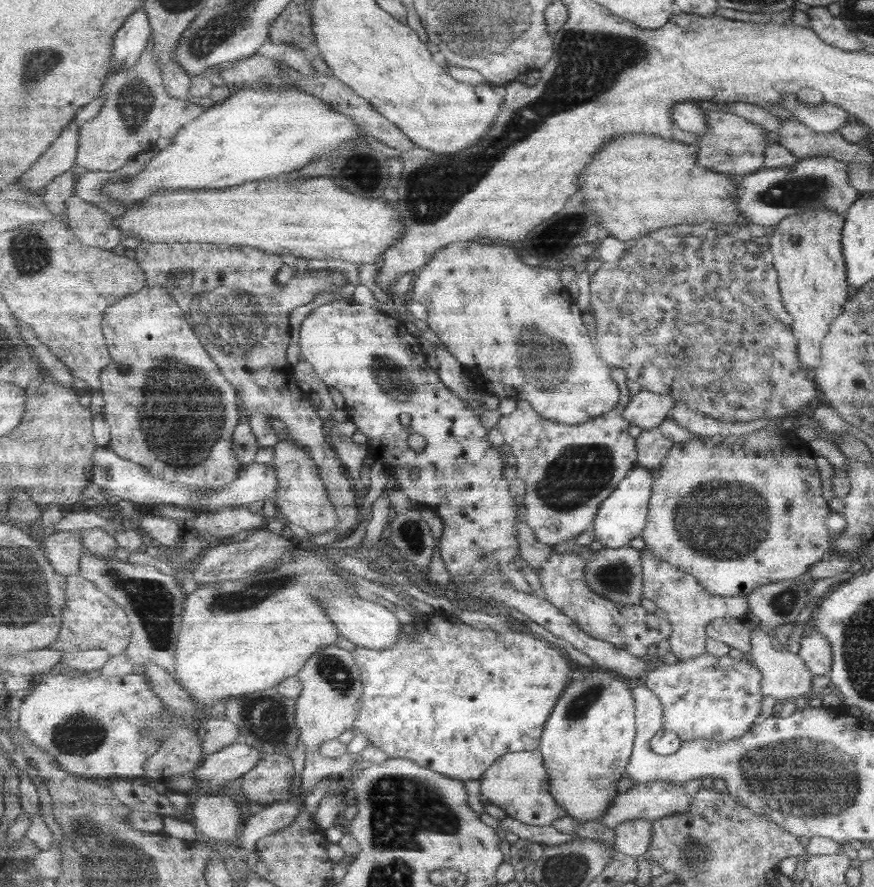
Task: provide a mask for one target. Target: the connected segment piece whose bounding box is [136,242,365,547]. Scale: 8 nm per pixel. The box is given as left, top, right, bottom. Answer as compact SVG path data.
M143 242L136 251L136 260L148 276L148 285L150 287L164 287L176 296L175 299L182 304L182 308L186 308L186 316L190 316L190 320L194 324L194 330L198 332L198 336L202 336L202 342L206 344L206 349L210 348L210 354L218 360L218 364L220 364L226 378L238 389L247 413L265 412L283 421L288 426L285 437L306 447L319 464L321 477L325 480L329 489L330 499L337 506L338 514L341 516L341 524L336 530L330 530L326 534L313 534L307 543L312 547L315 545L330 545L336 541L338 542L338 538L342 534L348 537L355 531L356 525L362 522L365 512L358 509L358 504L356 504L358 498L352 490L353 482L349 468L346 464L343 464L339 452L332 444L332 440L327 434L327 426L324 425L323 416L312 404L310 392L298 388L298 384L294 380L296 366L292 366L288 362L288 348L290 348L290 340L292 340L290 315L293 310L314 302L314 298L324 291L327 292L332 288L344 288L346 284L351 283L350 279L340 272L308 270L304 275L295 275L282 288L280 282L278 282L278 272L282 270L285 264L282 255L245 245Z

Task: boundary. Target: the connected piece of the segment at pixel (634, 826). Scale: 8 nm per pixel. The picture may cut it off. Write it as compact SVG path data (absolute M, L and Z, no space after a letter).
M630 820L617 830L616 847L624 854L642 857L648 856L654 839L654 826L650 820Z

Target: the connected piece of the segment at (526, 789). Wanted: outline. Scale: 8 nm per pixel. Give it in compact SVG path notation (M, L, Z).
M540 749L502 756L481 781L483 794L493 804L501 807L509 817L525 824L546 827L569 816L569 812L553 796L546 758Z

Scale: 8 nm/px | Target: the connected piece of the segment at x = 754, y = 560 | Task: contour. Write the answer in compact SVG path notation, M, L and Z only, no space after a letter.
M767 429L750 435L716 435L677 442L660 473L654 483L649 526L643 535L646 548L696 575L710 593L748 595L762 585L802 577L813 564L831 554L834 533L825 523L831 510L822 496L816 456L790 430L779 431L778 436Z

